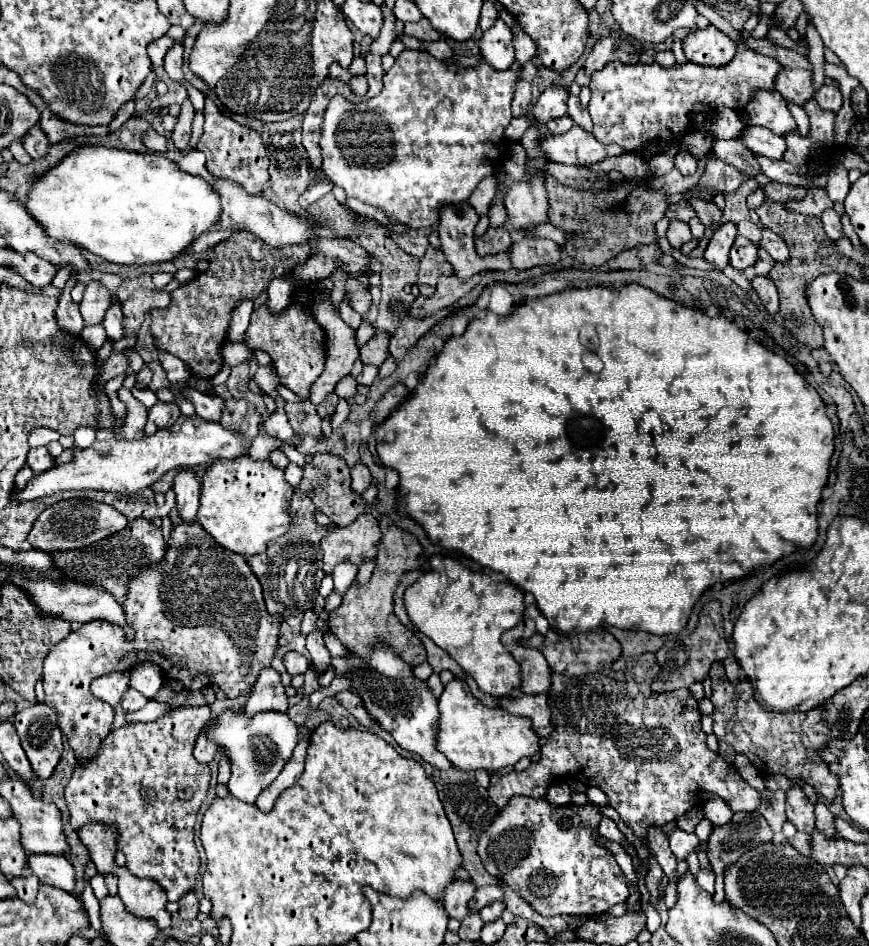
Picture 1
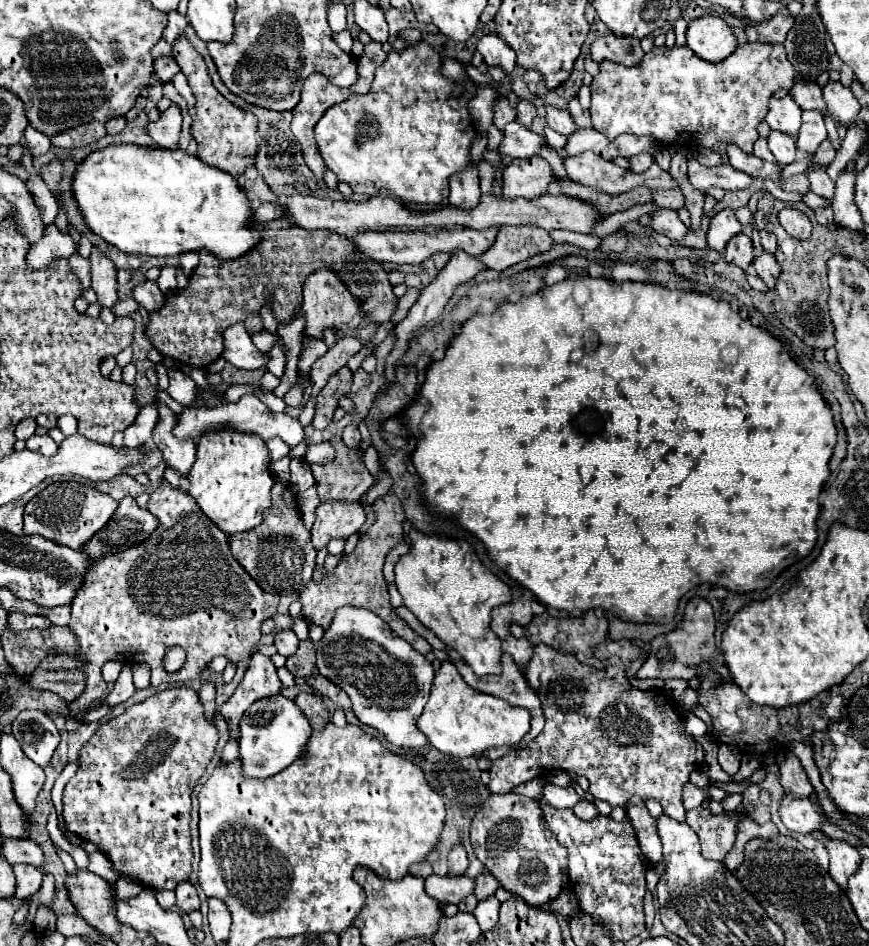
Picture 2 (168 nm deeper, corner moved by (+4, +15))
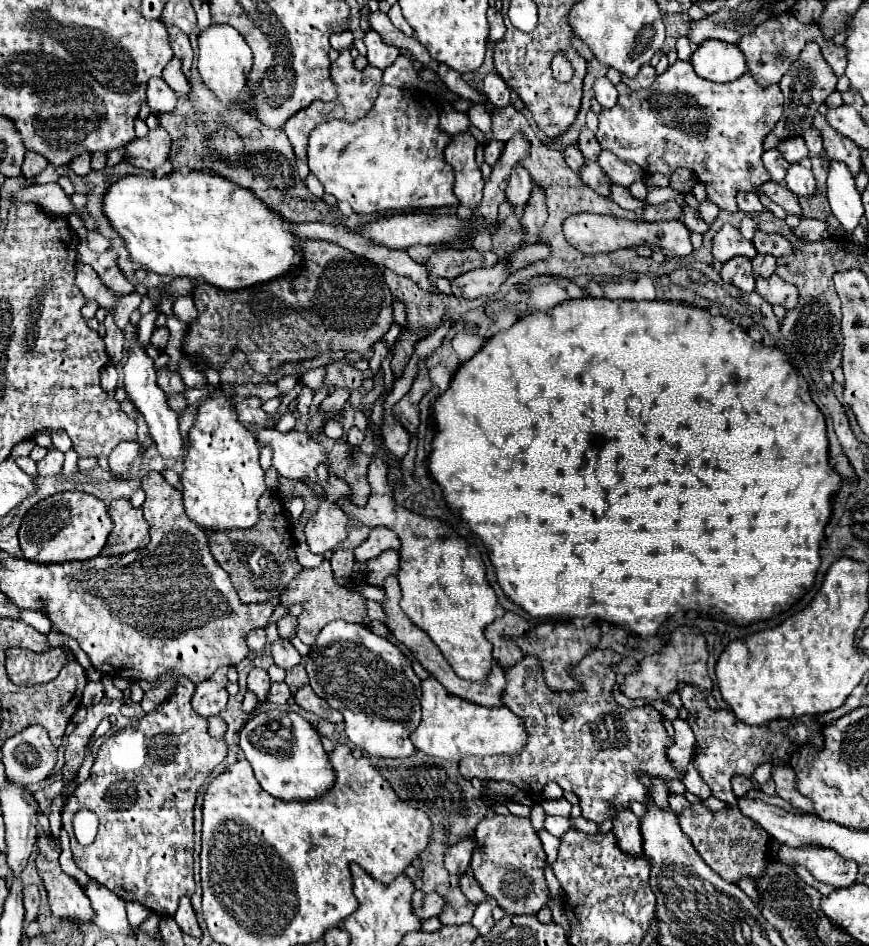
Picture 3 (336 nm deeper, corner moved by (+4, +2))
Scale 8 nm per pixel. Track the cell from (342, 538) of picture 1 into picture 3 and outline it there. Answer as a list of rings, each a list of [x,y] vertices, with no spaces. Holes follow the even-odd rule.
[[[323,502],[305,526],[309,550],[313,554],[335,550],[347,538],[347,524],[349,518],[341,508],[337,508],[333,502]]]

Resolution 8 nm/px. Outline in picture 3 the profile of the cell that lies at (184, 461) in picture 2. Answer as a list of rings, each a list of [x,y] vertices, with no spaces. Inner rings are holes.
[[[137,340],[131,342],[131,354],[129,354],[129,360],[123,366],[123,374],[125,374],[125,382],[123,382],[125,392],[127,392],[129,400],[135,404],[135,408],[145,416],[151,438],[157,446],[157,452],[163,458],[181,460],[185,456],[185,444],[183,444],[183,436],[179,432],[179,422],[177,422],[179,414],[169,408],[165,392],[159,390],[159,386],[157,386],[157,372],[153,368],[153,362],[147,358],[143,346],[139,346]]]

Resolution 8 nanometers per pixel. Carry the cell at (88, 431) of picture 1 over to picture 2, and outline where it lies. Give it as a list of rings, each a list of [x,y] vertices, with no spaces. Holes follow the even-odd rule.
[[[61,415],[57,419],[57,427],[63,431],[63,435],[77,433],[77,419],[73,415]]]

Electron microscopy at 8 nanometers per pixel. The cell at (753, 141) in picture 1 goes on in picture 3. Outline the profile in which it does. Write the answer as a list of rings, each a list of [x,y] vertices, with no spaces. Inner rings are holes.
[[[791,164],[785,176],[787,188],[797,196],[809,196],[815,192],[815,178],[803,164]]]

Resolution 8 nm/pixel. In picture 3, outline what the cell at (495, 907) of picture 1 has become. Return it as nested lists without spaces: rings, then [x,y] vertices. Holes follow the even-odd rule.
[[[469,874],[461,876],[461,892],[463,892],[473,904],[481,904],[481,902],[487,900],[487,894],[485,894],[483,888],[479,886],[479,882],[477,882],[473,876],[469,876]]]

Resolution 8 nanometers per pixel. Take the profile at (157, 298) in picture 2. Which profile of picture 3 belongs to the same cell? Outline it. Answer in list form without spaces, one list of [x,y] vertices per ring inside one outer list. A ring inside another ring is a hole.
[[[163,326],[163,328],[155,328],[153,332],[153,338],[151,338],[151,344],[157,348],[157,350],[163,350],[167,346],[167,340],[169,340],[169,330]]]

